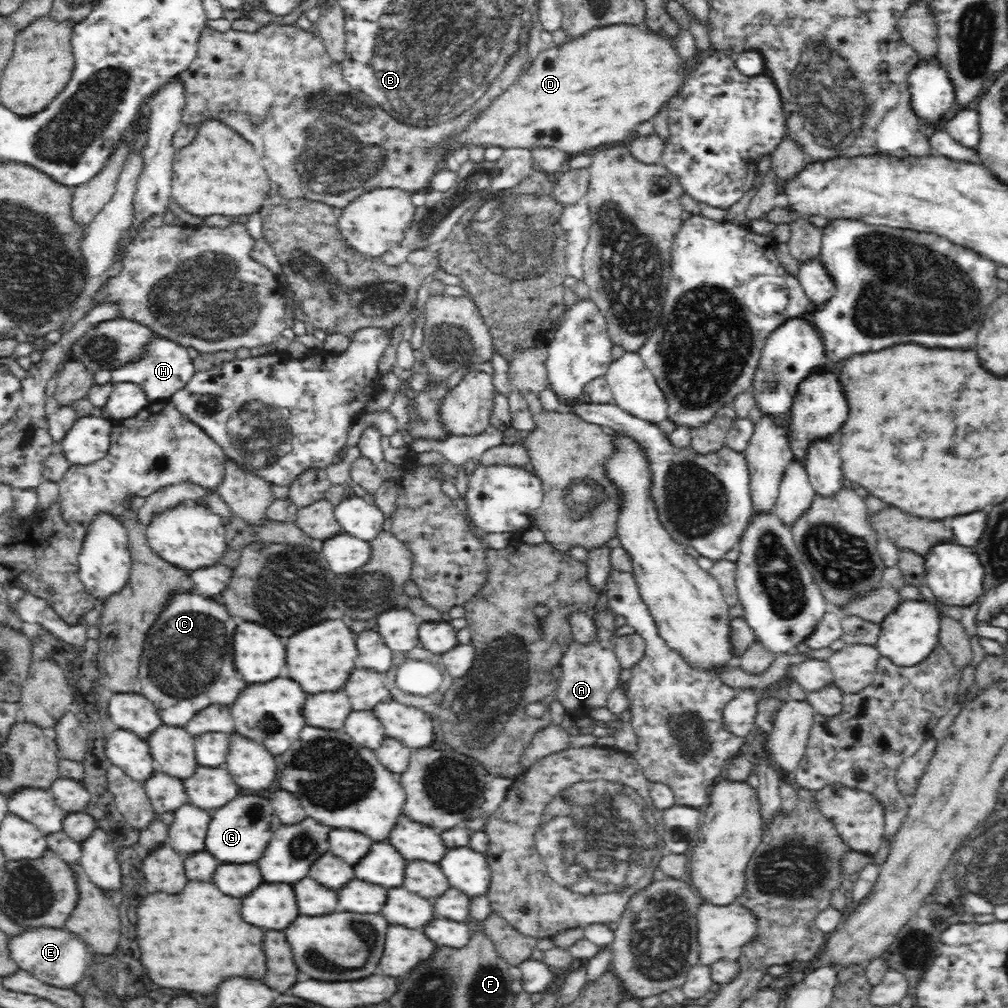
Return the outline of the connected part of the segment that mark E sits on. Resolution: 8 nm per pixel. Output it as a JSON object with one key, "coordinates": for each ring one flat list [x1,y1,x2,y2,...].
{"coordinates":[[34,930,34,932,24,932,22,936,16,936,10,940,10,952,12,958,24,968,26,972,32,972,36,978,47,982,50,985,59,987,74,987,83,976,78,962,86,962,90,958,88,944,82,944,76,934,64,932,64,930]]}

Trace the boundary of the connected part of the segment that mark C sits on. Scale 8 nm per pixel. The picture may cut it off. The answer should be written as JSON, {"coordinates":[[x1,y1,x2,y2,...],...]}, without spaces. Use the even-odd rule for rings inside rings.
{"coordinates":[[180,588,174,591,169,591,168,595,164,596,164,602,161,606,161,609,158,611,156,615,156,620,152,622,152,626,150,626,150,630,146,632,144,638,144,646,142,647,142,656,140,660,140,670,138,670,138,678,140,678,140,684,142,684,142,694,146,696,146,698,150,698,150,700,154,700,154,704,156,704,156,708,160,710,160,717,164,720,164,725,170,724,170,726,186,726,186,722,190,720,190,718,194,718,195,714,198,714,200,711,204,710,204,708,208,708,208,706,212,705,222,705,222,706,232,706,236,703,236,698,242,694,242,690,246,690,246,686,248,686,248,682,246,680,242,680,240,678,240,674,238,674,238,670,234,668,234,656,236,656,236,650,234,650,234,636,236,636,236,628,238,628,238,622,234,620,234,616,230,616,228,614,229,607,224,604,221,605,218,602,215,602,214,599,209,599,208,597,202,597,195,590,186,591,186,589],[156,692,158,694,164,694,164,696,172,696,172,698,176,698,178,702,170,702,168,698,162,698,162,700,158,700,156,702]]}

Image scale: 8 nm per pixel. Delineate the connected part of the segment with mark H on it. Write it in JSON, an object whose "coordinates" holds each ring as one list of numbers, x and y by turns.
{"coordinates":[[156,338,143,361,114,370,111,373,111,382,135,382,144,389,151,402,168,401,188,386,195,372,194,359,190,358,185,346,168,339]]}

